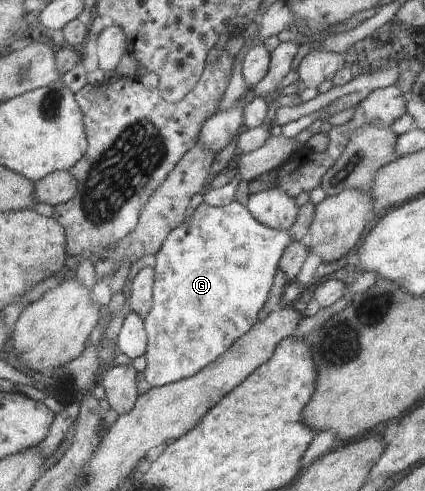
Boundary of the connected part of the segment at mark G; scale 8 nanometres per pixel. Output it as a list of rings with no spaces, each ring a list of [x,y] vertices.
[[[233,200],[223,207],[213,207],[207,203],[194,204],[193,214],[187,222],[183,223],[181,227],[171,231],[166,242],[163,243],[162,250],[156,255],[156,279],[154,283],[154,301],[151,313],[145,319],[145,327],[148,333],[148,350],[145,355],[147,367],[143,371],[146,381],[151,385],[151,388],[163,387],[182,379],[187,379],[197,375],[199,371],[205,369],[219,357],[230,349],[234,342],[237,342],[243,334],[253,329],[257,325],[258,315],[261,313],[261,307],[265,305],[265,299],[269,297],[270,287],[273,285],[273,275],[277,271],[277,261],[279,261],[283,248],[291,242],[291,237],[287,230],[275,231],[266,224],[259,223],[250,211],[245,209],[245,206]]]

